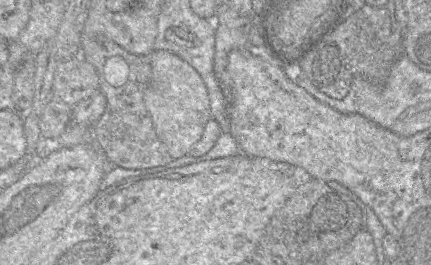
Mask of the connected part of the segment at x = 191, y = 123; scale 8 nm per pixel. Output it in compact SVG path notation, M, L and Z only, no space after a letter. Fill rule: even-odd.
M154 50L150 54L152 77L144 91L144 103L158 138L167 147L172 160L188 155L190 148L203 134L206 123L212 118L207 88L200 75L178 56Z

